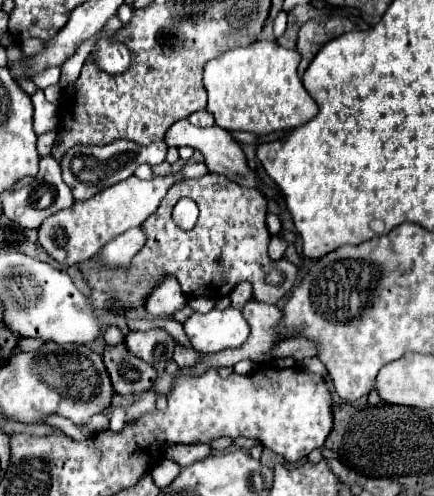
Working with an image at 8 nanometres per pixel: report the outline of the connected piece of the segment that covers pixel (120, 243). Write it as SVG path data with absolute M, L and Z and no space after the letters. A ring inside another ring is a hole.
M134 227L122 235L118 235L116 239L112 239L100 253L98 257L102 259L102 263L110 265L110 267L128 267L132 257L142 249L142 245L146 243L146 233L142 227Z

